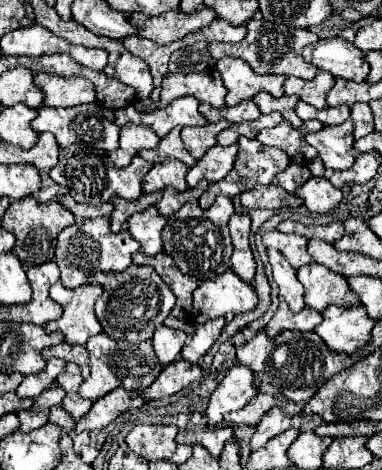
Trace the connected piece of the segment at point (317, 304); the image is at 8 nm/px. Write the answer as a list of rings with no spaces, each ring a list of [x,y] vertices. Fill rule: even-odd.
[[[308,264],[298,270],[298,280],[304,286],[304,302],[308,308],[322,312],[326,306],[336,304],[340,308],[358,306],[360,298],[350,290],[344,276],[320,264]]]

